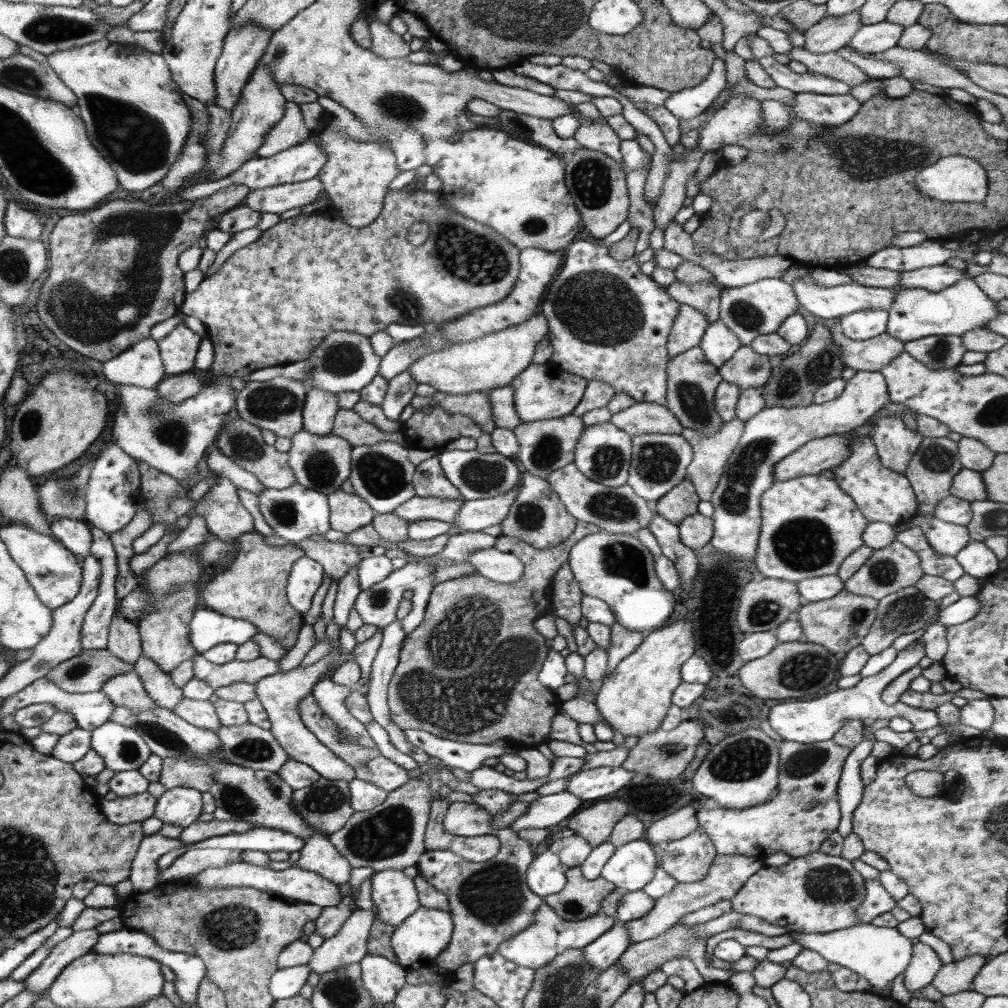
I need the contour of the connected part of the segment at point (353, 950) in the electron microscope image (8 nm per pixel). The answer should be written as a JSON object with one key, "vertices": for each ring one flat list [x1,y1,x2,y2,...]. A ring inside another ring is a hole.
{"vertices":[[369,876,358,889,358,893,353,895,353,899,356,902,356,907,352,911,351,916,342,924,340,930,335,936,325,939,325,941,313,952,312,958,308,966,311,968,311,972,316,974,324,974,325,972,332,972,338,967,359,963,360,960,366,956,367,943,369,940,369,934,373,920,375,919,375,912,372,909,372,887,371,876]]}

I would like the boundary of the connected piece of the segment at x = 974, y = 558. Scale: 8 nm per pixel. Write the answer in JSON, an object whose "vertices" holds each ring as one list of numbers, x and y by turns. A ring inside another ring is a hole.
{"vertices":[[971,540,956,554,955,559,963,566,966,574,982,580,990,578,1001,566,998,557,982,541]]}

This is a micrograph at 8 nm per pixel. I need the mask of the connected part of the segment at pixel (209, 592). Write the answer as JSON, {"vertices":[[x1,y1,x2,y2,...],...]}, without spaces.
{"vertices":[[242,533,237,541,235,559,203,583,199,595,211,611,247,620,289,650,294,646,303,626,303,614,288,602,287,580,292,565,304,558,304,551,292,543,268,546,259,533]]}

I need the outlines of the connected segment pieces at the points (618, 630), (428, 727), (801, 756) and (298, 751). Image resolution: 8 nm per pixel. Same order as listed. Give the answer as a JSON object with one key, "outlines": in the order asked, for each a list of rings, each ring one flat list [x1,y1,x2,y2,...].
{"outlines":[[[618,622,612,624,611,629,611,645,606,650,609,660,608,666,605,675,599,680,600,684,603,683,603,680,616,668,616,665,621,660,624,660,626,656,630,656,638,648,638,645,645,637,645,634,628,630]],[[578,520,574,532,564,542,546,549,530,547,521,538,501,534,494,548,512,554,524,563,525,569,518,582,502,584,473,572,433,585,424,620,405,637,399,663,388,687,387,703,392,722,402,729,425,730,446,740,468,744,508,741,517,751,536,748,548,741,552,720,559,714,563,701,538,680,551,648,549,641,536,631,533,622,540,616,552,614,553,576,559,566,569,559,570,550,584,536,600,531,601,528,595,524]],[[782,739,777,745,778,751,780,751,778,788,769,802,742,810,726,809,724,807,698,810,699,827,706,832,718,853,755,856,763,859,770,856,771,853,786,852,792,859,800,858,810,852,818,851,821,844,834,831,837,831,841,820,838,782,846,758,852,751,846,749,846,747,840,747,833,740,821,741,820,744,809,747,807,744]],[[332,619,329,624,326,625,325,634,330,638,330,646,332,649,328,652,326,657,316,661,313,665,308,667,295,668,290,672,278,672,272,676,266,676,261,678,255,684,255,691,262,706,268,713,272,736,278,741,278,744,286,753,288,757,295,762,300,762,311,767,314,771,318,772,321,778,327,780,346,780,350,783,354,778,354,770,344,760,338,758,332,750,329,750,326,745,322,744,317,739,317,736,310,732,309,728,302,722,299,713,299,704,304,697,307,697,313,691,315,684,322,677,330,677,336,668,338,668,346,660,353,660,353,651,350,653,340,653,340,647,338,647,338,633,339,626,336,621]]]}

